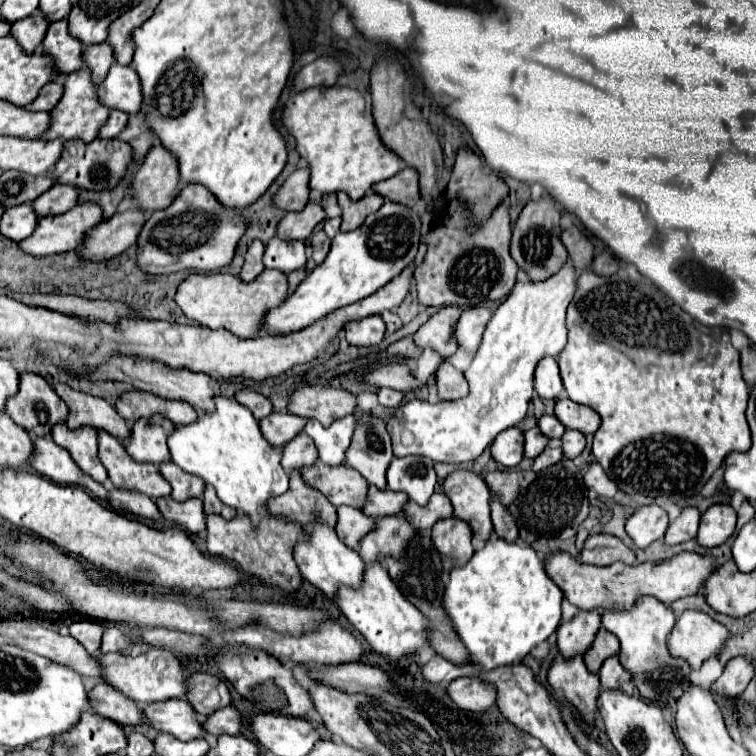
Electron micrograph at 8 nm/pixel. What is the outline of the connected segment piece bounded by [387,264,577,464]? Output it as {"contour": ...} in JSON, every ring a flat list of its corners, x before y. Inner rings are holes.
{"contour":[[563,264,563,268,553,274,547,280,533,282,517,282,507,300,495,310,493,318,489,320,481,346,471,362,471,366,465,370,465,376,471,378,471,392,467,398,455,400,455,402,425,402,425,400,411,400,395,410,395,414,387,422,387,432,393,440,393,452,397,458,417,454,427,456,433,462,447,462,447,464,463,464,475,460,493,440,499,432,517,426,527,412,531,394,533,394,533,372,537,362,543,356,557,356,565,344,567,344,567,324,565,314,567,306,573,300,577,290,577,272,573,264]]}

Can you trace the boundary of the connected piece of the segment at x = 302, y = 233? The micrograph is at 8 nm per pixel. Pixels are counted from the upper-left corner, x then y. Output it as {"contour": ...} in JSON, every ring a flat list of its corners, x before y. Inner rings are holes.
{"contour":[[309,202,301,212,287,212,277,226,277,236,283,240,307,240,313,228,325,220,325,210]]}

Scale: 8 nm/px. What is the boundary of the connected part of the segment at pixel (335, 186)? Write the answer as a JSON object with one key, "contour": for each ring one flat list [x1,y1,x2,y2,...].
{"contour":[[309,88,291,94,283,108,283,122,295,138,299,154,309,160,311,190,323,194,343,190,351,200,359,200,373,184,395,176,405,166,403,160,381,142,375,120,365,116,365,98,355,88]]}

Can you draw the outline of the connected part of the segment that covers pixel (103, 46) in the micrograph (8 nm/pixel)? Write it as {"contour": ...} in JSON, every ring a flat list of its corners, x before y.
{"contour":[[109,42,91,44,83,50,83,60,93,72,93,82,99,86,105,80,111,64,115,62,113,60,113,48,109,48]]}

